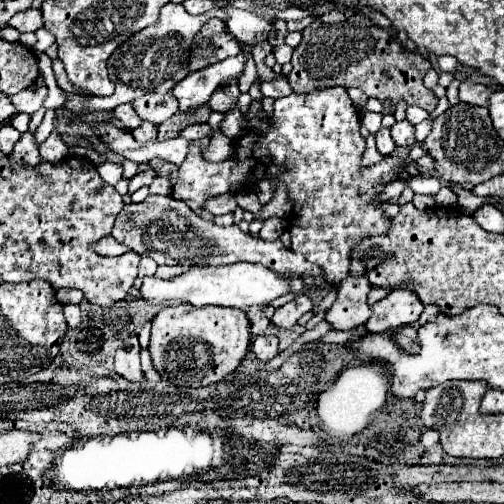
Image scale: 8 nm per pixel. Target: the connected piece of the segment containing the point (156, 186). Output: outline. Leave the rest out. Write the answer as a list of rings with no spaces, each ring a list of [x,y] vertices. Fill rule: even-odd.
[[[155,176],[153,184],[149,186],[151,194],[171,194],[171,182],[165,176]]]

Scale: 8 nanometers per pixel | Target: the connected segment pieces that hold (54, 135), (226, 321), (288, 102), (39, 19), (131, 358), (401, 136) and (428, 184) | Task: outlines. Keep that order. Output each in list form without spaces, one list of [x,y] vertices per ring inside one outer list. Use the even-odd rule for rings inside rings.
[[[54,119],[53,131],[50,136],[39,146],[39,153],[42,159],[52,163],[64,160],[67,156],[68,148],[61,140],[57,132],[58,121]]]
[[[181,304],[165,307],[153,318],[151,346],[149,346],[151,360],[155,370],[161,374],[163,380],[171,384],[171,388],[199,388],[221,382],[239,368],[247,350],[249,350],[249,320],[243,310],[231,310],[219,306],[195,308],[191,304]]]
[[[337,86],[337,88],[329,88],[329,90],[315,90],[315,92],[311,92],[311,94],[289,94],[289,96],[285,96],[285,98],[275,100],[275,112],[273,112],[271,128],[265,132],[265,136],[255,136],[255,134],[249,134],[249,132],[247,132],[245,136],[241,136],[239,140],[235,140],[235,152],[233,152],[233,156],[231,156],[229,160],[225,160],[225,162],[213,164],[213,162],[207,162],[207,160],[203,158],[201,150],[207,146],[207,142],[209,142],[209,138],[197,140],[197,142],[191,146],[191,150],[189,150],[185,162],[179,166],[179,178],[177,178],[177,184],[175,184],[175,188],[173,188],[173,198],[183,200],[193,212],[201,212],[201,206],[205,204],[205,200],[209,200],[209,198],[213,198],[213,196],[219,196],[219,194],[225,194],[225,192],[229,192],[233,186],[239,188],[239,186],[247,184],[247,180],[259,182],[261,178],[273,178],[275,184],[285,182],[285,184],[289,186],[289,198],[291,198],[291,202],[293,202],[293,214],[295,214],[293,226],[289,228],[289,234],[291,234],[291,250],[299,252],[299,254],[305,254],[305,258],[307,258],[309,262],[319,264],[319,266],[323,268],[323,272],[325,272],[325,280],[327,280],[327,282],[339,284],[343,278],[347,278],[347,272],[349,272],[349,252],[351,252],[353,244],[357,244],[357,242],[359,242],[363,236],[367,236],[367,234],[383,234],[383,232],[387,232],[387,230],[391,228],[391,222],[389,222],[389,218],[383,216],[381,206],[373,206],[373,204],[369,204],[369,202],[373,202],[373,198],[377,198],[379,192],[381,192],[389,182],[393,182],[393,180],[399,178],[399,170],[397,170],[397,168],[399,168],[401,160],[391,154],[391,156],[385,156],[383,162],[379,162],[379,164],[375,164],[375,166],[371,166],[371,168],[361,170],[361,154],[363,154],[363,148],[365,148],[365,140],[363,140],[363,136],[359,134],[359,112],[357,112],[357,108],[353,106],[351,98],[347,96],[347,90],[345,90],[345,88],[339,88],[339,86]],[[273,164],[283,164],[283,166],[289,168],[289,172],[287,172],[287,174],[279,174],[279,176],[271,176],[271,174],[267,172],[267,168],[273,166]]]
[[[29,8],[25,12],[17,12],[7,24],[19,32],[35,32],[37,28],[43,26],[43,14],[41,10]]]
[[[129,336],[123,340],[121,348],[115,354],[115,372],[129,380],[129,382],[139,382],[143,378],[141,364],[139,364],[139,340],[137,336]]]
[[[401,120],[401,122],[395,122],[391,126],[391,138],[397,146],[403,146],[403,148],[409,148],[415,144],[415,128],[411,122],[407,120]]]
[[[421,174],[421,176],[411,176],[407,180],[407,186],[415,192],[415,194],[429,194],[429,196],[435,196],[441,188],[441,182],[439,178],[435,176],[429,176],[429,174]]]

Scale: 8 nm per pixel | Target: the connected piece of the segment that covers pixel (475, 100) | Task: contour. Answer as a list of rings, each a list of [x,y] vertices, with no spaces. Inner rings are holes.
[[[465,80],[459,86],[459,100],[465,104],[473,104],[473,106],[487,106],[489,90],[483,84],[473,84]]]

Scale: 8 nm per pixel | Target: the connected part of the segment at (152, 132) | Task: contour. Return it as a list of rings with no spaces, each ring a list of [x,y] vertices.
[[[143,122],[139,128],[135,128],[133,132],[133,138],[137,140],[137,142],[151,142],[151,140],[155,140],[157,138],[157,128],[155,128],[155,124],[151,124],[151,122]]]

